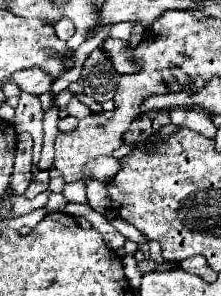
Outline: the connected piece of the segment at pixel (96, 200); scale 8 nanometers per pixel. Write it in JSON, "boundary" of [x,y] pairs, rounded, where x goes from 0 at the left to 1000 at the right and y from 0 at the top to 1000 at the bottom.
{"boundary":[[[403,608],[394,615],[394,669],[403,669],[403,696],[457,723],[484,723],[493,709],[493,669],[475,649],[475,622],[448,608]]]}

